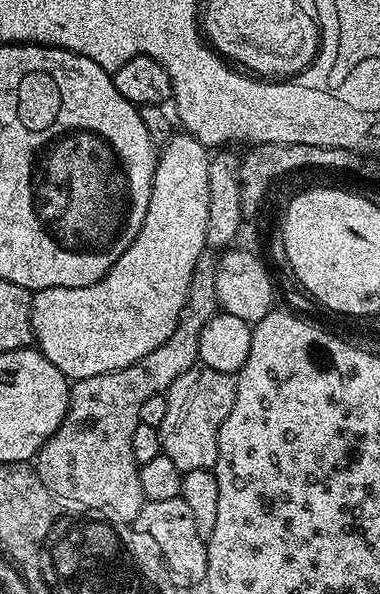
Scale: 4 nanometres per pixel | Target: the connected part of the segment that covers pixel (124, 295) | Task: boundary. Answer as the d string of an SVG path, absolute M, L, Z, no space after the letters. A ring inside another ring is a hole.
M186 134L172 135L171 139L162 145L155 161L153 186L149 194L149 208L145 214L145 222L141 222L141 230L137 230L137 238L133 238L129 250L125 250L125 254L121 254L121 258L117 258L117 262L113 262L111 269L101 279L89 286L41 288L32 295L31 331L34 343L39 351L43 353L43 356L49 358L49 362L53 362L53 366L57 366L57 370L61 370L61 374L67 376L68 381L74 382L81 378L93 378L93 374L109 374L113 370L121 370L125 366L133 366L133 362L145 358L145 354L153 354L153 350L157 350L157 346L161 346L161 342L165 342L165 338L169 338L169 334L173 334L173 330L177 328L177 318L181 318L181 310L185 306L185 298L189 292L189 282L193 278L193 270L199 267L204 259L203 252L205 253L207 248L207 223L209 222L208 159L208 145Z

